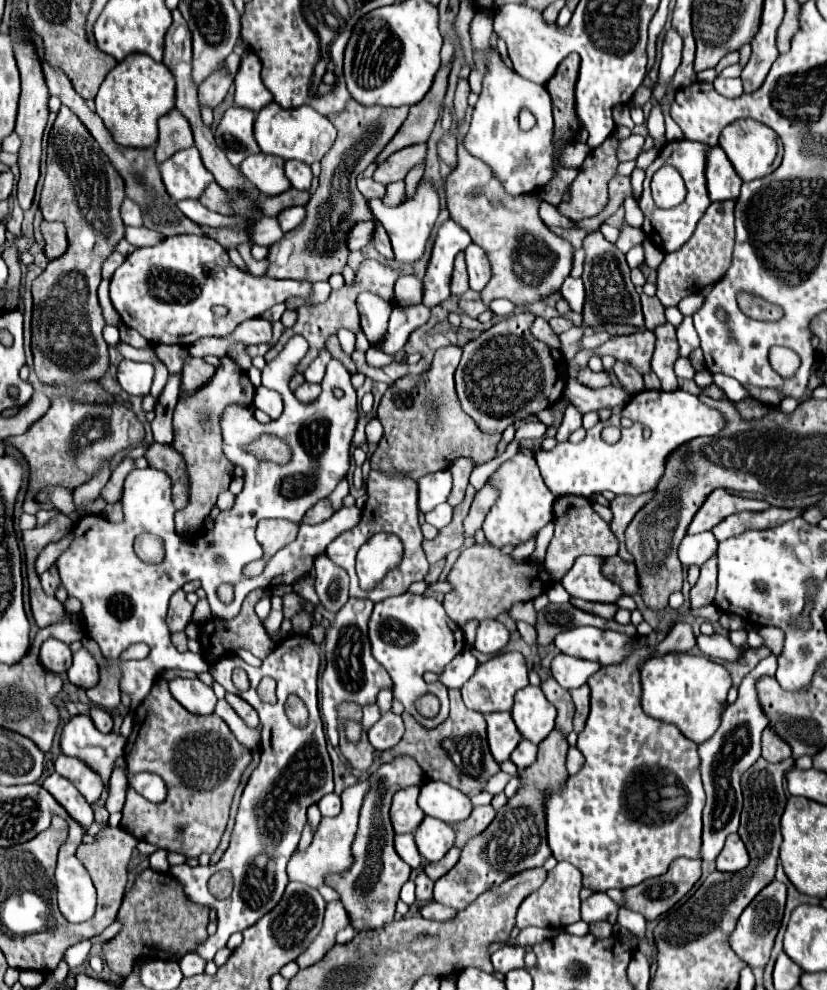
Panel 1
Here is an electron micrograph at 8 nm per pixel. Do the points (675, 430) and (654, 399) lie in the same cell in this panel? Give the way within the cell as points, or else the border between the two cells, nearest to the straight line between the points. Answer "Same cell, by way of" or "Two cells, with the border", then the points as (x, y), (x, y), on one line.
Same cell, by way of (665, 419)

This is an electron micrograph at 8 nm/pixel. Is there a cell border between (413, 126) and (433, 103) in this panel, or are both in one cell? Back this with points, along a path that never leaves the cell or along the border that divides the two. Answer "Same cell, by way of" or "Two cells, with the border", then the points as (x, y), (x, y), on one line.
Same cell, by way of (427, 118)

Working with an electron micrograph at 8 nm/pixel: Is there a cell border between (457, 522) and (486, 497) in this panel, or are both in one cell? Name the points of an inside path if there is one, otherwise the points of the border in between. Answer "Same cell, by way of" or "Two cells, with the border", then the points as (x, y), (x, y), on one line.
Two cells, with the border (468, 539), (464, 531), (464, 521), (465, 518), (467, 518), (467, 514), (469, 514), (470, 512), (470, 507), (473, 503), (476, 492)

